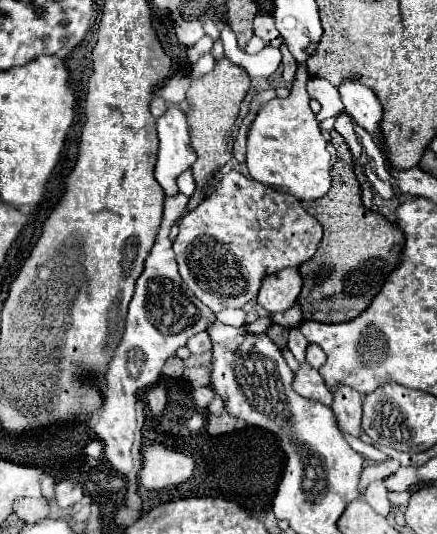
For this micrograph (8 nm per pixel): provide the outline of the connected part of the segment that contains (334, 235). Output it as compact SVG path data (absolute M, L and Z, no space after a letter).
M331 131L331 137L333 147L337 149L337 161L331 169L333 185L325 197L301 203L307 213L311 213L323 225L325 233L317 253L299 267L303 291L297 303L303 309L305 319L319 323L347 323L359 317L371 305L373 297L379 293L379 287L383 287L385 277L399 267L405 235L397 223L361 205L353 155L337 131Z

